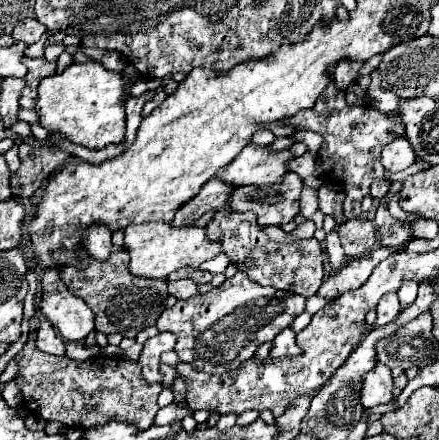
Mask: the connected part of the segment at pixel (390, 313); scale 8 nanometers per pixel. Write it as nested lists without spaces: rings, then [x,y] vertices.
[[[393,292],[385,294],[377,304],[377,326],[385,326],[385,324],[393,322],[399,312],[401,312],[401,306],[399,306],[397,294],[393,294]]]

